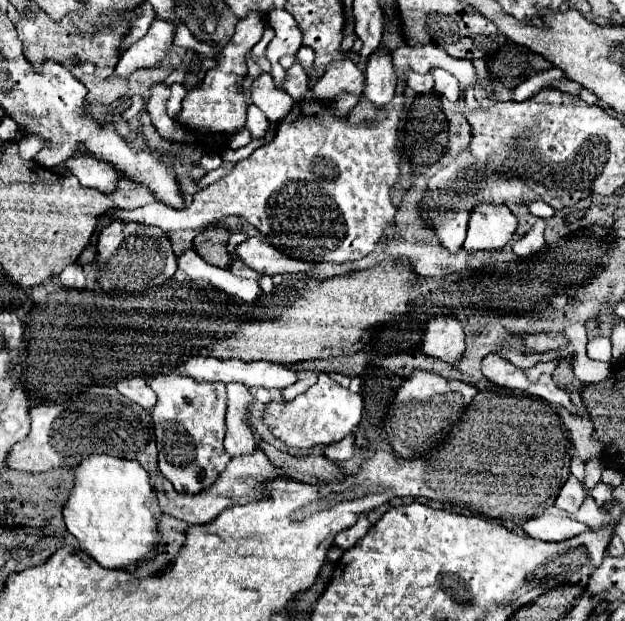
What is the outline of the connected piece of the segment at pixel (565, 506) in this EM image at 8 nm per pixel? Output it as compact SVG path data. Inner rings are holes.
M570 475L568 481L566 481L566 485L562 487L562 491L560 491L560 495L558 495L558 499L556 499L554 505L556 505L558 509L568 511L570 515L574 515L574 513L580 509L584 497L586 497L586 491L584 491L582 483L580 483L576 477Z

